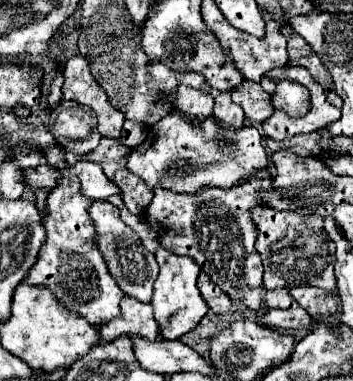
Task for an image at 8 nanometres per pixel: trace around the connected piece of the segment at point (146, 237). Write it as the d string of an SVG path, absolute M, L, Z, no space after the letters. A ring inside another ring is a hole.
M113 195L105 200L111 202L120 210L122 221L130 226L139 238L142 240L143 246L152 254L155 254L157 246L159 246L159 234L152 228L148 222L142 221L138 216L131 214L126 208L120 195Z

